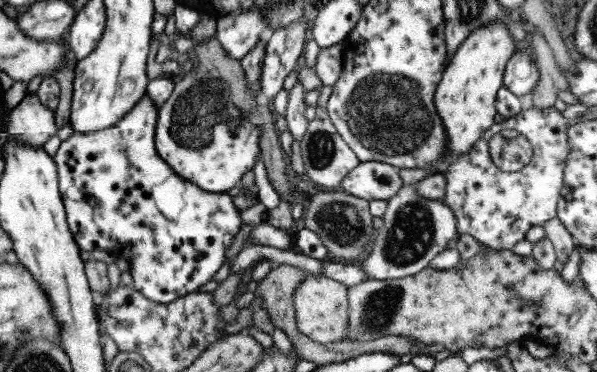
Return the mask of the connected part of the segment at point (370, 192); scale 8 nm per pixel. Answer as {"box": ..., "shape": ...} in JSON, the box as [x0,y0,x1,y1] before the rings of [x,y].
{"box":[341,161,401,201],"shape":[[[377,161],[360,162],[341,179],[345,193],[368,201],[387,200],[397,194],[401,185],[399,168]]]}

